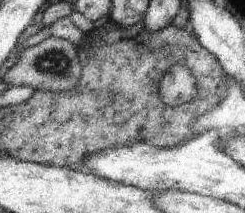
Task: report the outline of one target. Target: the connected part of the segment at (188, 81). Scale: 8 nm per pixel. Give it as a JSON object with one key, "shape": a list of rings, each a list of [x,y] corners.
{"shape":[[[174,63],[158,83],[158,95],[166,108],[180,107],[195,97],[198,83],[186,65]]]}

